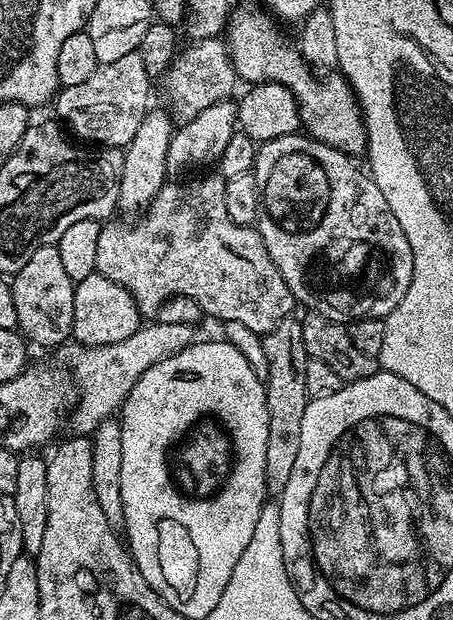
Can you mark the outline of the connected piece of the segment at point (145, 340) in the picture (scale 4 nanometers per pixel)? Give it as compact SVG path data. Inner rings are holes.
M158 322L144 323L136 332L129 334L121 342L112 344L80 344L71 342L62 349L63 360L71 367L70 379L79 401L74 401L73 411L69 416L70 431L77 436L90 437L95 427L102 420L112 417L122 409L127 395L137 386L137 378L149 370L157 362L185 350L193 342L192 325L160 324Z

